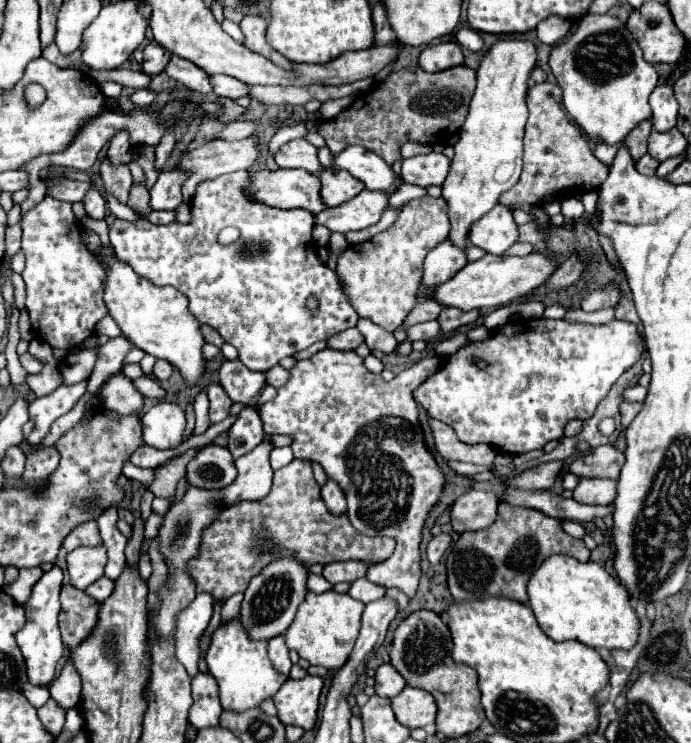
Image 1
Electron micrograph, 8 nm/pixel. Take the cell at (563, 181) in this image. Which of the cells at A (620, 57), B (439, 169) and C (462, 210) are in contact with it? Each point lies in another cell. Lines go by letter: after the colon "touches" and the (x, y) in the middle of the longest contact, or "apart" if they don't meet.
A: touches (570, 117)
B: apart
C: touches (523, 145)

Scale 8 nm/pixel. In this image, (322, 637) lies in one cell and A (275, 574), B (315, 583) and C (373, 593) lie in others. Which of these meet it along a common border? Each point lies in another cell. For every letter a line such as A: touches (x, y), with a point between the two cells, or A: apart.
A: touches (295, 613)
B: touches (319, 593)
C: touches (355, 598)

